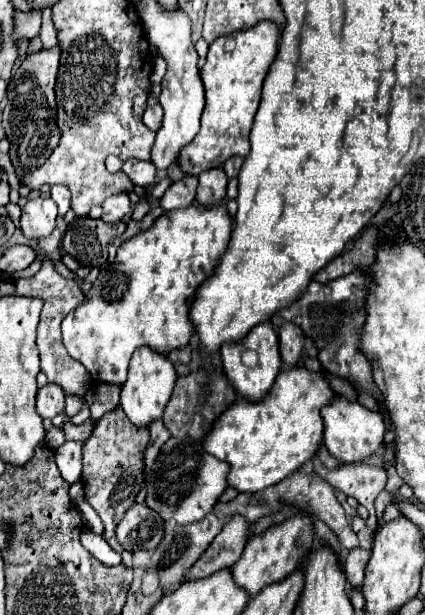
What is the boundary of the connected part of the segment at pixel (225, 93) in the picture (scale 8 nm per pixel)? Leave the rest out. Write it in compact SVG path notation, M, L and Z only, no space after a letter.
M260 22L248 32L222 36L220 40L210 44L206 64L200 70L206 88L202 128L196 138L180 150L176 160L176 164L186 176L198 176L204 170L220 168L232 156L248 156L254 114L260 104L264 78L278 52L278 38L280 30L276 28L276 24Z

